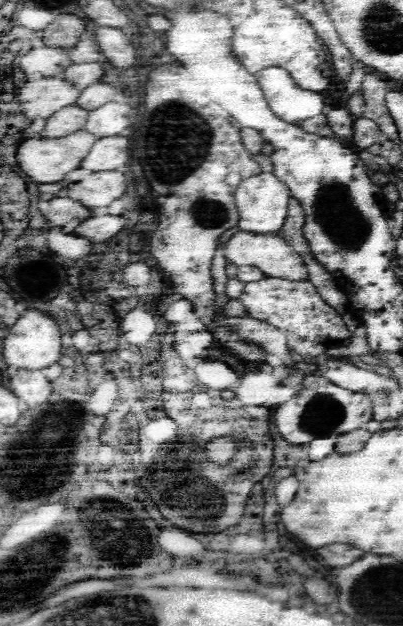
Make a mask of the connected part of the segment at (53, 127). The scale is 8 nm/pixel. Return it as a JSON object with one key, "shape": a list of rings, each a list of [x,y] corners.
{"shape":[[[77,105],[65,107],[65,109],[61,109],[59,113],[55,113],[55,115],[51,115],[47,119],[43,137],[59,137],[61,139],[61,137],[65,137],[69,133],[85,129],[87,119],[89,119],[89,111],[85,111],[85,109],[77,107]]]}

